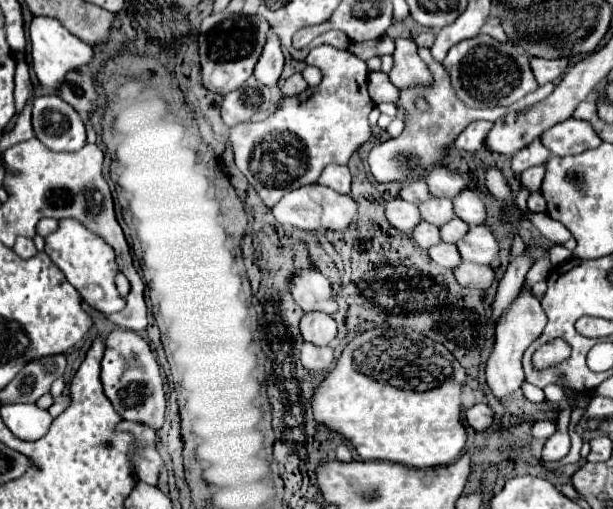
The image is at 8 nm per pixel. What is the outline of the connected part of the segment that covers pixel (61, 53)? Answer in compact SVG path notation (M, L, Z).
M33 17L29 33L31 33L31 43L33 43L33 51L31 51L33 69L37 73L37 79L41 81L41 85L49 93L57 91L57 87L65 79L67 71L81 69L83 65L89 63L89 59L93 55L91 45L85 43L85 41L81 41L79 37L71 35L57 19L51 19L51 17Z

